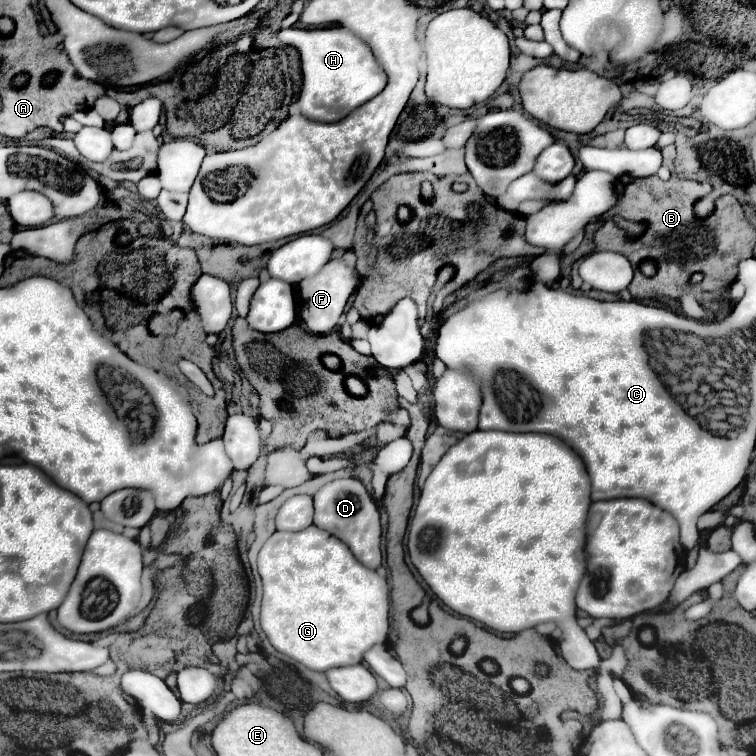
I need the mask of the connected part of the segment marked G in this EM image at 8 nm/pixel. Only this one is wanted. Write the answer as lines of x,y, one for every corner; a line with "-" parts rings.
310,526
306,530
300,530
300,532
274,532
268,542
264,544
264,548
260,550
258,554
258,572
262,576
262,582
264,582
264,598
262,598
262,618
260,618
260,624
262,624
262,630
266,632
268,640
272,642
272,646
302,662
304,666
312,668
312,670
318,670
318,672
326,672
330,668
338,668
338,666
352,666
352,664
362,664
362,658
364,654
376,646
376,644
382,644
388,640
388,634
390,634
390,586
388,586
388,580
384,574
380,574
378,570
372,570
372,568
366,568
364,564
360,564
356,560
356,556
352,554
352,550
342,542
338,540
336,536
332,536
330,532
322,530
322,528
316,528
316,526

